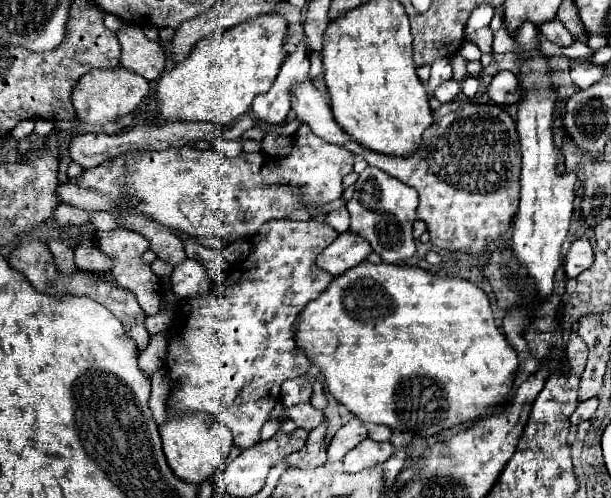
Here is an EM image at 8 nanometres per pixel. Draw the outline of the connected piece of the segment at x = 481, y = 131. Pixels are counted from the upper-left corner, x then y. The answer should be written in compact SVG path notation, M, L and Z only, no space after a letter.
M311 80L307 84L295 84L295 92L291 92L291 108L297 114L297 118L311 128L313 134L319 138L345 146L357 156L365 158L369 166L375 166L389 176L401 180L403 184L409 184L419 194L419 206L417 206L417 218L427 224L431 244L437 248L447 250L461 250L469 256L477 256L479 252L485 252L495 240L505 236L505 232L511 226L511 218L515 216L515 208L519 206L519 170L521 170L521 156L519 156L519 140L513 118L499 106L479 106L467 100L439 104L433 110L433 126L425 130L423 142L419 146L419 152L415 152L411 158L393 158L375 154L357 142L353 142L333 120L333 112L323 96Z

